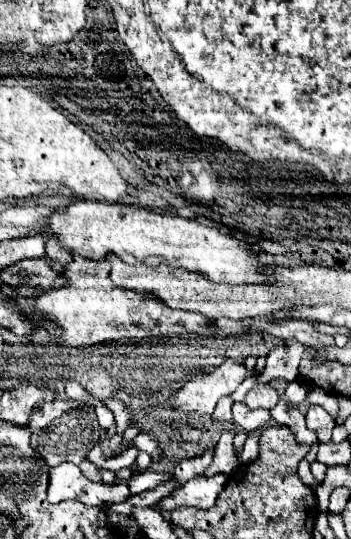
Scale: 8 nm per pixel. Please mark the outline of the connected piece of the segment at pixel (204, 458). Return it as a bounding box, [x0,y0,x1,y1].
[172,448,214,486]

